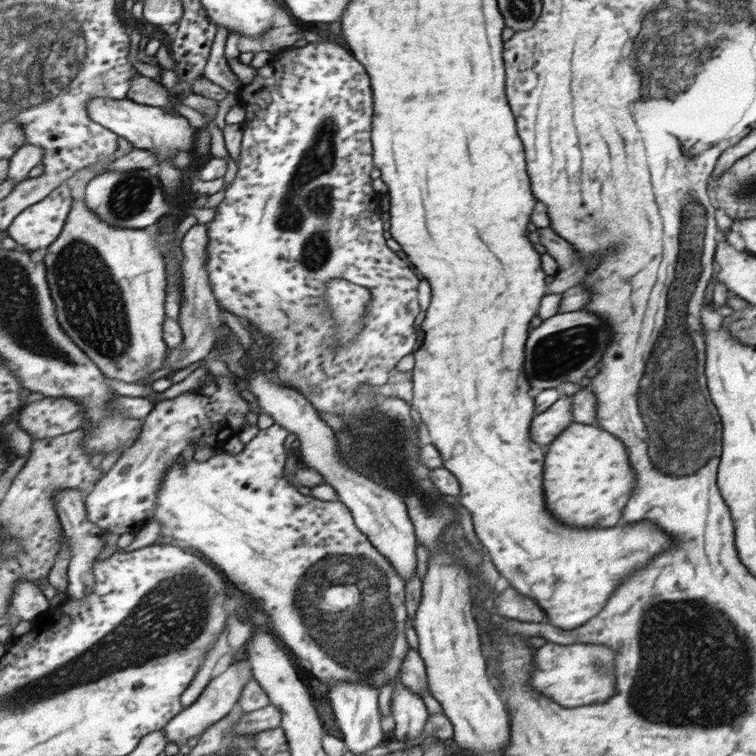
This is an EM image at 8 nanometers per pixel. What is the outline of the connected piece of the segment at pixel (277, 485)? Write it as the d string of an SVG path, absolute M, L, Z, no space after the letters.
M275 424L269 429L261 430L260 434L247 444L247 448L241 454L233 454L224 451L206 462L198 460L185 460L178 458L175 464L168 469L160 497L158 497L158 514L154 519L164 525L164 532L174 532L174 538L188 542L188 546L198 548L209 558L225 575L232 588L243 591L251 602L255 603L264 614L268 616L271 630L278 634L278 638L290 646L300 658L312 662L312 672L322 682L330 682L330 685L338 681L366 681L378 686L380 689L389 679L394 678L399 684L399 669L402 668L404 658L408 654L408 642L406 642L406 606L404 606L404 582L396 573L390 561L376 549L371 539L366 536L355 524L351 509L342 501L324 501L302 494L298 487L286 476L286 438L291 432L284 426Z

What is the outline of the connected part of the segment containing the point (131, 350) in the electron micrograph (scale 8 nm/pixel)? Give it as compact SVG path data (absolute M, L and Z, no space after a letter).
M75 200L68 224L60 238L48 248L48 276L52 276L52 292L60 304L60 322L68 334L80 344L110 379L128 384L148 382L156 370L166 369L170 346L166 342L168 304L167 260L160 248L160 225L150 228L118 228L104 222L87 200Z

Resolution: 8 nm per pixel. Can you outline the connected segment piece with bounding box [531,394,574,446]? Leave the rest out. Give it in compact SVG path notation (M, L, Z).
M562 394L562 397L545 412L538 412L532 426L532 442L536 444L550 444L564 428L574 422L572 413L572 400L570 396Z

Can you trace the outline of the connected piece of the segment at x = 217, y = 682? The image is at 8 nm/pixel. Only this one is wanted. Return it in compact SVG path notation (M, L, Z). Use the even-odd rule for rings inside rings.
M238 663L232 664L230 668L223 674L218 675L207 685L198 700L184 709L172 722L165 728L170 742L177 745L190 744L194 736L200 736L214 724L218 724L220 720L224 720L226 716L232 713L239 706L242 693L246 689L246 685L250 683L252 678L247 678L240 673Z

